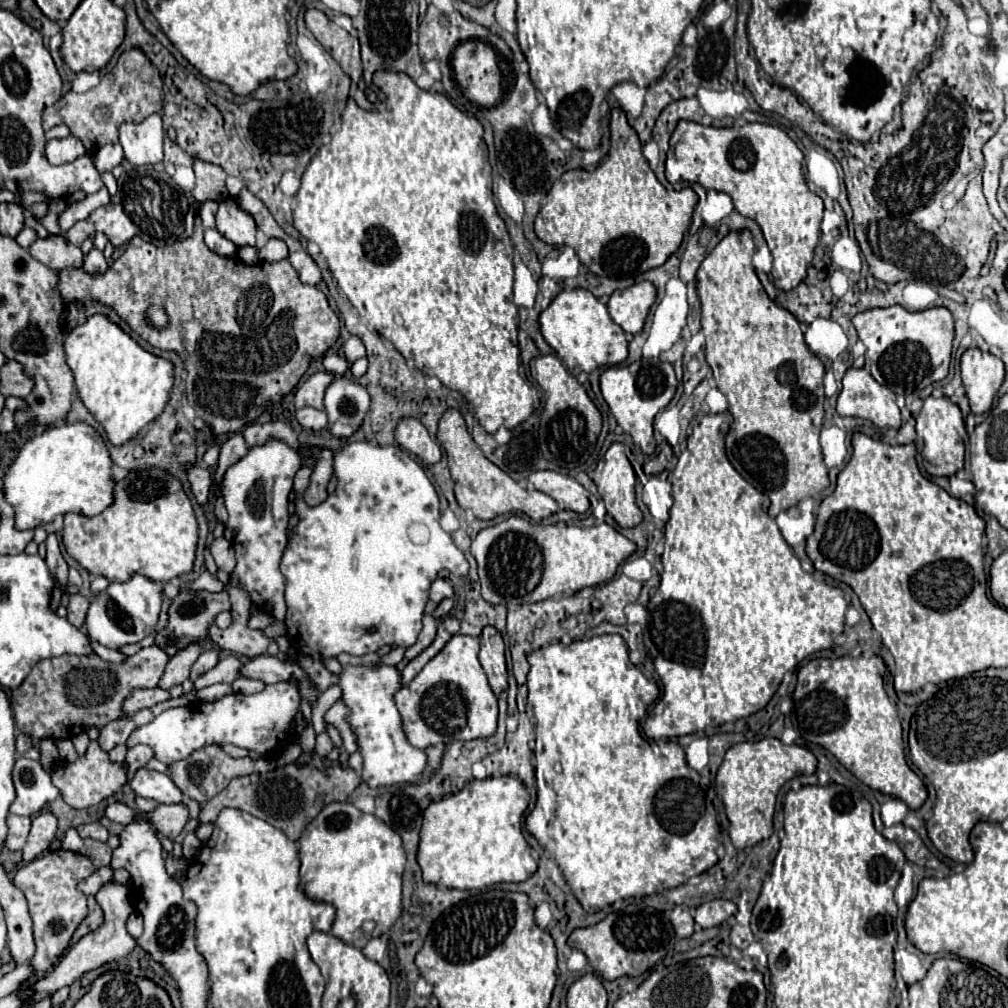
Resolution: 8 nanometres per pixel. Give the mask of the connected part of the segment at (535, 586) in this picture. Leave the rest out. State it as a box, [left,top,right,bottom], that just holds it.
[472,513,636,603]

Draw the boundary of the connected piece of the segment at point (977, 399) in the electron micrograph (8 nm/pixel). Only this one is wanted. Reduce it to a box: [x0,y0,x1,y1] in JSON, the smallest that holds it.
[960,349,1004,413]

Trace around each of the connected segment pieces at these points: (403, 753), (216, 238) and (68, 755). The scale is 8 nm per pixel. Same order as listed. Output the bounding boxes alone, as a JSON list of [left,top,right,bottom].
[[340,665,426,787],[204,229,238,257],[56,739,78,763]]

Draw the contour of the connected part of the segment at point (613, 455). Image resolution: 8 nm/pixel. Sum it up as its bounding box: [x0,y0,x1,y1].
[592,443,642,527]

